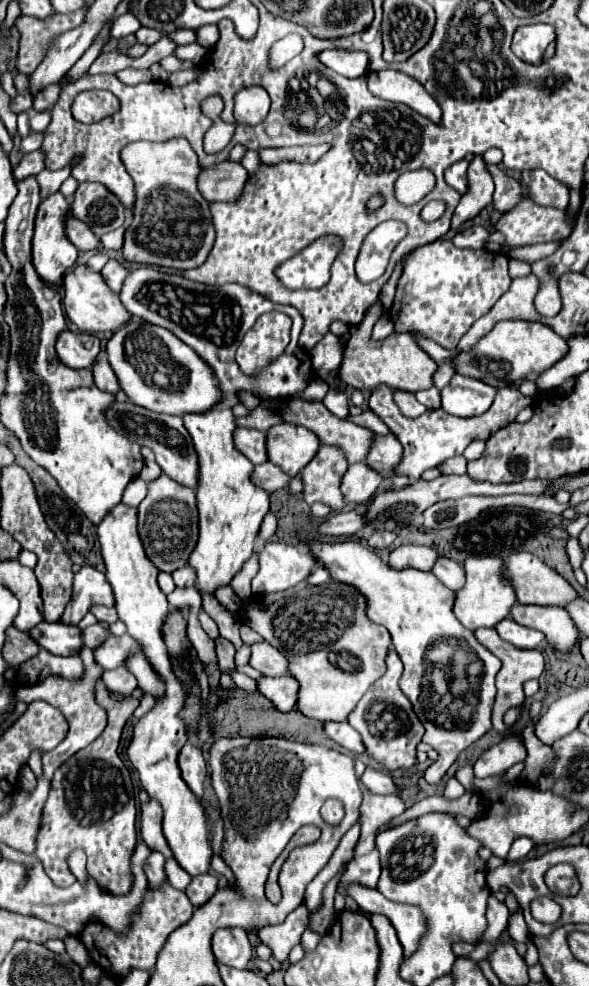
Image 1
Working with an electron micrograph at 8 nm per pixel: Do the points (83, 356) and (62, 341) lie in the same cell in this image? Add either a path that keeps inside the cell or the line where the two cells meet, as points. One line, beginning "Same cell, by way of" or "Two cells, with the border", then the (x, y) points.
Same cell, by way of (73, 342)

